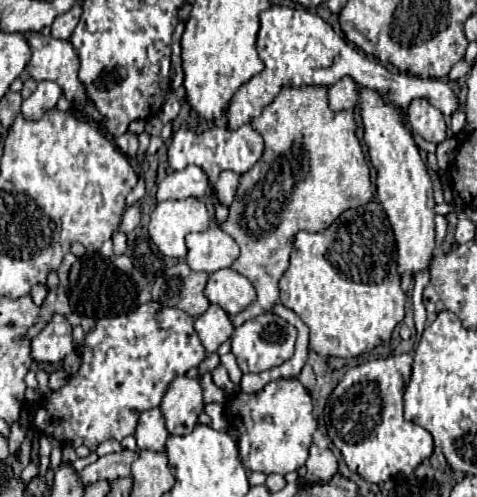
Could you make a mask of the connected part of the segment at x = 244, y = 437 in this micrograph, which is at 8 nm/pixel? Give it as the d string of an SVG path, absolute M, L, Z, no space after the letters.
M296 377L274 379L258 393L238 391L228 403L228 413L230 413L232 425L240 433L240 441L238 441L240 461L248 471L260 471L266 475L270 475L270 473L286 475L290 471L298 471L306 463L308 449L312 445L312 433L316 431L318 423L312 417L312 397Z

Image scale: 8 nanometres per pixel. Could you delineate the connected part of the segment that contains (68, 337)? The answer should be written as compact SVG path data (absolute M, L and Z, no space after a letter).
M54 315L54 319L44 327L44 331L32 339L34 361L58 363L72 351L72 327L62 315Z

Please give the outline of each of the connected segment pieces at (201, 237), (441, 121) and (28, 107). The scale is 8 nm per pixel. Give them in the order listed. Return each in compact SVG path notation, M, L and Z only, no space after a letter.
M218 227L188 235L186 247L186 263L190 265L190 269L204 273L214 273L218 269L230 267L238 257L238 245Z
M416 99L408 107L408 123L412 131L422 135L426 141L442 143L446 139L446 119L426 99Z
M52 81L38 83L38 87L30 95L30 99L24 99L24 103L22 103L24 119L38 121L46 111L50 111L56 105L60 95L62 95L62 89L56 83L52 83Z

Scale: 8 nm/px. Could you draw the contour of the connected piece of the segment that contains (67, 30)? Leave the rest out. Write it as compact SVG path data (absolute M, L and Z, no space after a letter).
M76 3L68 13L56 17L52 23L52 37L54 39L70 39L74 27L78 25L80 15L82 15L82 7L80 7L80 3Z

